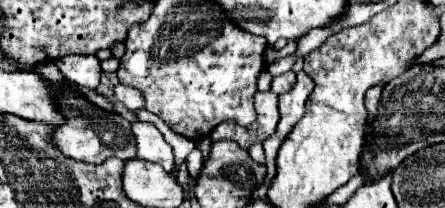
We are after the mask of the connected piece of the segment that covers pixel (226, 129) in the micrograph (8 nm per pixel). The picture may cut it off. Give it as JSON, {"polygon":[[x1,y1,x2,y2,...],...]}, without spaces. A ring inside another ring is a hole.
{"polygon":[[256,92,254,96,254,106,256,106,256,120,248,128,238,128,224,122,212,130,210,138,216,140,232,140,240,148,250,150,252,144,262,144,268,136,274,134,276,124,278,124,278,96,272,92]]}

